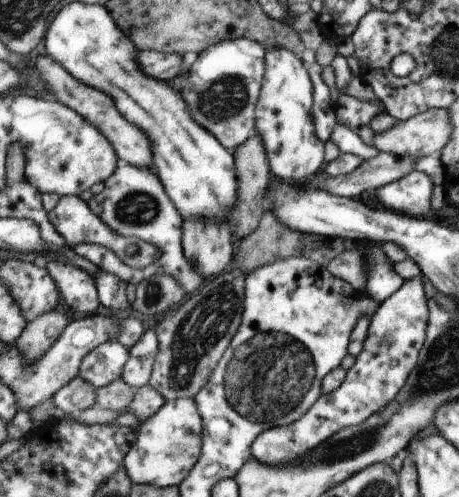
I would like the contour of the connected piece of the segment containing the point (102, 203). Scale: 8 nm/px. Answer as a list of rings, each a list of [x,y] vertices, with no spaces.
[[[119,160],[117,171],[104,185],[104,190],[98,195],[92,196],[88,201],[92,212],[95,212],[100,220],[103,220],[120,236],[138,237],[141,241],[157,246],[160,251],[159,257],[149,266],[135,269],[123,264],[113,250],[99,244],[80,243],[71,246],[72,250],[81,257],[87,258],[97,267],[115,274],[127,285],[136,286],[152,275],[167,274],[176,279],[184,294],[189,295],[189,292],[195,292],[197,288],[200,288],[201,276],[183,254],[183,220],[164,192],[163,184],[157,180],[157,176],[145,168],[137,168],[135,165],[129,165]]]

